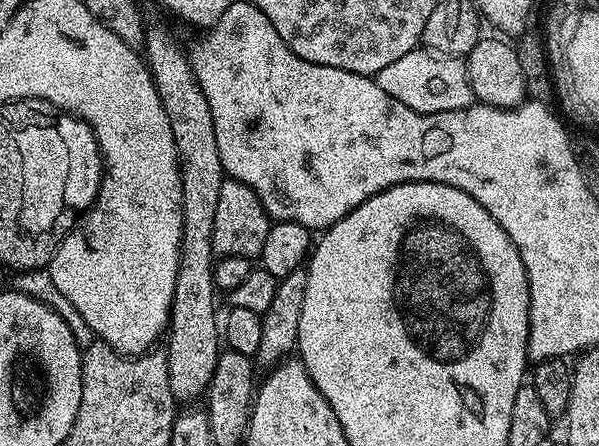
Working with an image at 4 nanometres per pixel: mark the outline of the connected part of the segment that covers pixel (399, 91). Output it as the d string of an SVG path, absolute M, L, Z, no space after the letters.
M422 46L405 54L405 58L397 58L397 62L385 66L385 70L377 73L377 79L385 94L424 114L461 110L473 103L466 63L454 56L440 56Z

